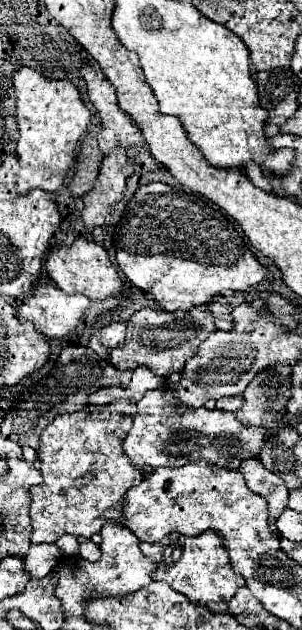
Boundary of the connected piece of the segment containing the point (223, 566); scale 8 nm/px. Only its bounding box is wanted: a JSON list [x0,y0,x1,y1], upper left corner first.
[140,529,246,613]

